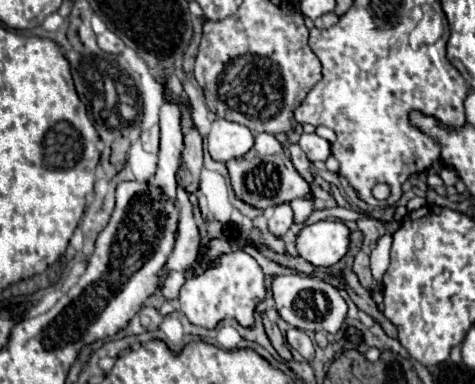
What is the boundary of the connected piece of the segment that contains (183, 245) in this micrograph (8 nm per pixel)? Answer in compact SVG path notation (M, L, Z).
M180 188L178 192L180 202L180 234L176 240L176 246L172 254L168 256L164 270L190 270L200 254L200 232L198 224L192 218L192 204L188 200L188 194Z

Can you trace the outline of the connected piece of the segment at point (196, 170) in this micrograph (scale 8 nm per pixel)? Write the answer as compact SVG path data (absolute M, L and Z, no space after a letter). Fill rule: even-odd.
M184 104L182 106L182 112L184 112L184 152L182 152L182 168L180 168L180 182L184 186L184 190L188 194L194 194L196 188L198 188L198 182L200 182L200 170L202 170L202 136L198 134L198 130L192 126L190 118L188 118L188 108Z

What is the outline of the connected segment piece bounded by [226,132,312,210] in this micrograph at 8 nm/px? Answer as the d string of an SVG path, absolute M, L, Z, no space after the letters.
M258 134L252 150L244 154L242 158L228 160L226 162L228 172L230 172L230 182L236 192L236 196L256 208L270 208L276 204L290 202L294 198L312 198L310 186L302 180L302 176L296 172L290 156L284 152L282 144L276 140L274 134Z

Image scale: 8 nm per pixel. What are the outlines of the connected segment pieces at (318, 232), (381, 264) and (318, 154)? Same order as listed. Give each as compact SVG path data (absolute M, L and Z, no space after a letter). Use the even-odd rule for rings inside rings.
M320 220L302 228L296 246L298 254L310 264L330 268L346 256L350 248L350 228L344 222Z
M384 232L378 242L376 248L370 254L370 270L372 270L372 278L378 282L382 280L388 264L390 264L390 244L392 244L392 234Z
M302 134L298 144L304 150L304 154L308 156L308 160L312 160L312 162L328 160L328 156L332 154L330 142L324 140L324 138L320 138L318 134Z

